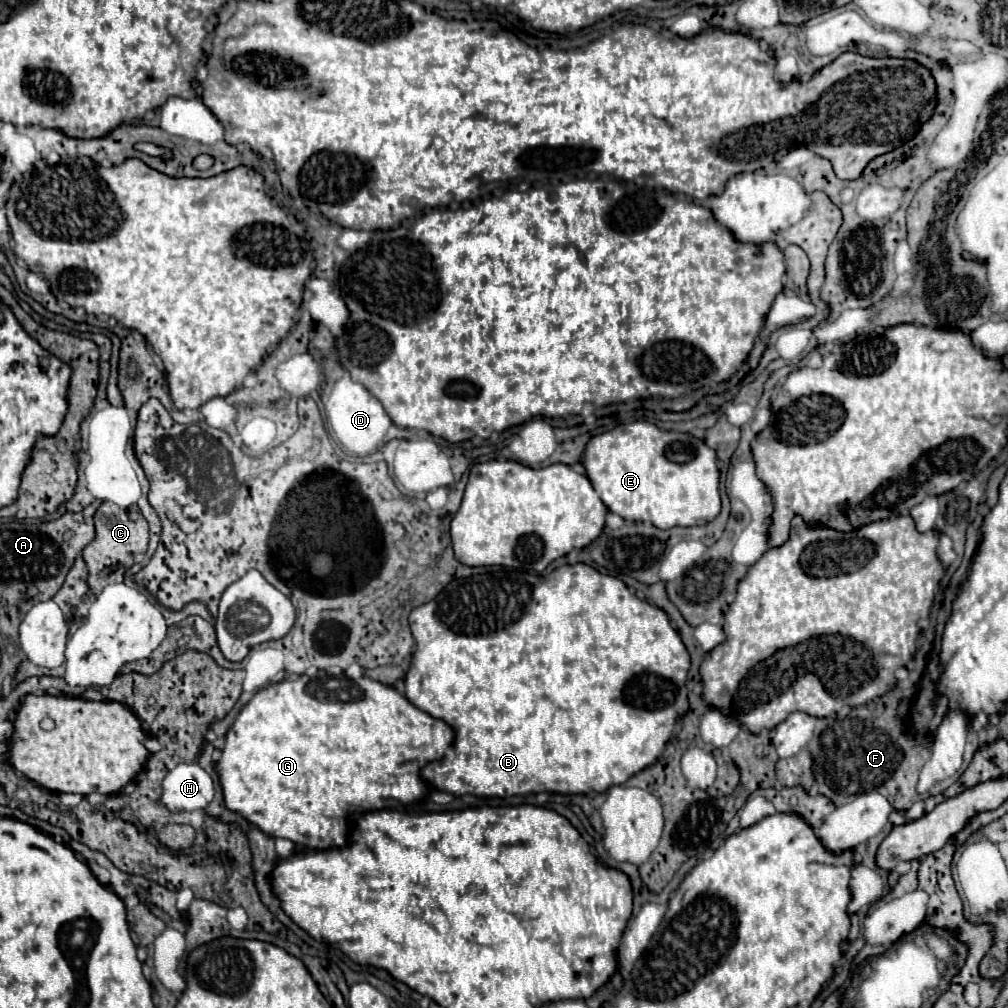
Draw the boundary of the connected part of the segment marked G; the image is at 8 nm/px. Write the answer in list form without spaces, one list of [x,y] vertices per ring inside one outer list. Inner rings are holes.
[[[319,671],[317,675],[301,675],[297,681],[281,681],[275,685],[267,685],[261,691],[255,693],[255,697],[241,709],[237,715],[233,727],[229,729],[225,737],[225,747],[221,751],[221,759],[217,761],[217,773],[219,781],[223,781],[223,795],[225,795],[225,805],[231,811],[241,813],[247,821],[255,823],[261,831],[265,831],[271,837],[283,837],[293,841],[295,845],[303,845],[307,849],[333,849],[343,847],[349,843],[349,817],[355,817],[359,813],[369,813],[369,811],[379,811],[379,809],[395,809],[397,803],[407,805],[411,803],[411,795],[415,801],[421,801],[429,793],[429,783],[421,777],[421,771],[425,769],[427,761],[435,763],[439,761],[455,741],[455,731],[451,725],[447,725],[441,719],[431,717],[429,713],[417,709],[405,695],[397,693],[393,687],[383,685],[379,681],[373,681],[369,677],[359,677],[359,679],[349,679],[345,673],[331,677],[325,671]]]

